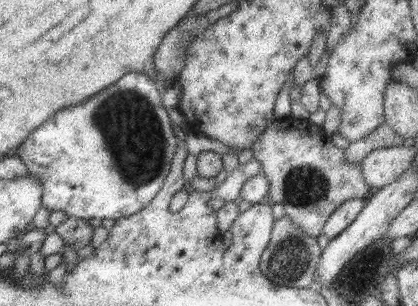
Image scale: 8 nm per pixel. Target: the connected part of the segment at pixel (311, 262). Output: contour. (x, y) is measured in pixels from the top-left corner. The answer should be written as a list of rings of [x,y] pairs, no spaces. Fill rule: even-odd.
[[[283,215],[273,222],[266,248],[259,257],[259,271],[275,286],[291,288],[314,288],[314,277],[318,269],[320,250],[317,240],[307,235],[287,216]]]

